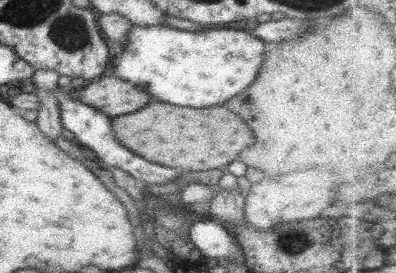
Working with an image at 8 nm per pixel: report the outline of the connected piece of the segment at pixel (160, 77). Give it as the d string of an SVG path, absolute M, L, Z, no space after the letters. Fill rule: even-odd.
M163 24L149 27L132 25L128 29L126 45L122 45L120 54L114 57L115 65L110 66L107 74L119 76L163 103L173 103L177 107L193 107L193 109L213 107L235 97L237 93L241 93L245 87L249 87L255 81L259 73L259 65L263 63L265 47L264 42L241 29L188 31Z

